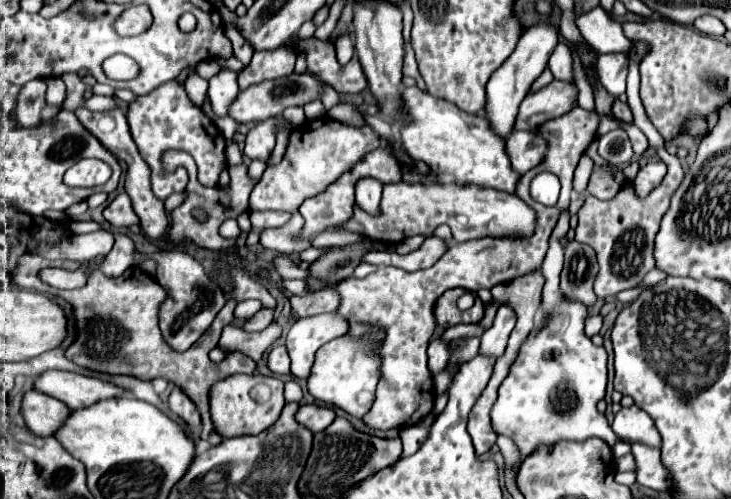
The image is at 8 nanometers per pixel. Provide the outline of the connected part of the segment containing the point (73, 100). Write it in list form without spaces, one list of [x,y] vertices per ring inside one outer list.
[[[73,72],[73,74],[61,76],[61,80],[67,86],[67,98],[63,102],[63,108],[69,108],[69,110],[81,108],[85,104],[85,90],[87,90],[87,84],[83,82],[83,78],[77,72]]]

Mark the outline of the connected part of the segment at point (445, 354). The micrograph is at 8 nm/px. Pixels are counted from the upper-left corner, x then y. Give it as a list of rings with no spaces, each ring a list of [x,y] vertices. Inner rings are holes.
[[[433,340],[429,344],[429,350],[427,350],[427,356],[429,356],[429,372],[435,376],[437,372],[441,372],[441,368],[447,366],[447,360],[449,360],[449,350],[447,350],[447,342],[443,340]]]

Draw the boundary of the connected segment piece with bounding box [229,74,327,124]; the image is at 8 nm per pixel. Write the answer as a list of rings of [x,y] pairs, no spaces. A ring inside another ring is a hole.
[[[289,74],[289,76],[283,76],[283,78],[267,80],[267,82],[249,86],[247,90],[239,92],[237,100],[229,108],[229,116],[235,118],[241,124],[263,122],[263,120],[269,120],[269,118],[277,118],[289,106],[305,106],[307,102],[321,100],[325,86],[327,86],[325,82],[321,82],[321,80],[317,80],[317,78],[309,76],[309,74]]]

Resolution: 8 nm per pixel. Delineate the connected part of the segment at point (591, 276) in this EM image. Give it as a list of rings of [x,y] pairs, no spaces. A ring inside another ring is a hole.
[[[569,242],[565,246],[565,266],[561,272],[561,292],[567,300],[577,300],[591,308],[597,302],[593,282],[597,278],[599,264],[593,248],[581,242]]]

